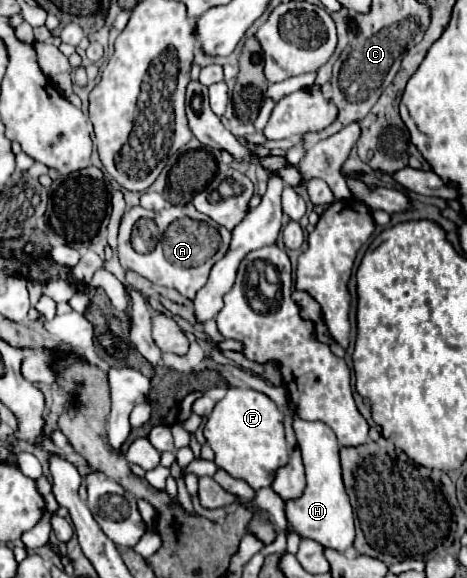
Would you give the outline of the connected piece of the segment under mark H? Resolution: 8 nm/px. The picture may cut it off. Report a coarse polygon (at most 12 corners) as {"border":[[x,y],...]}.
{"border":[[294,417],[306,491],[286,503],[300,537],[354,543],[340,443],[320,421]]}

